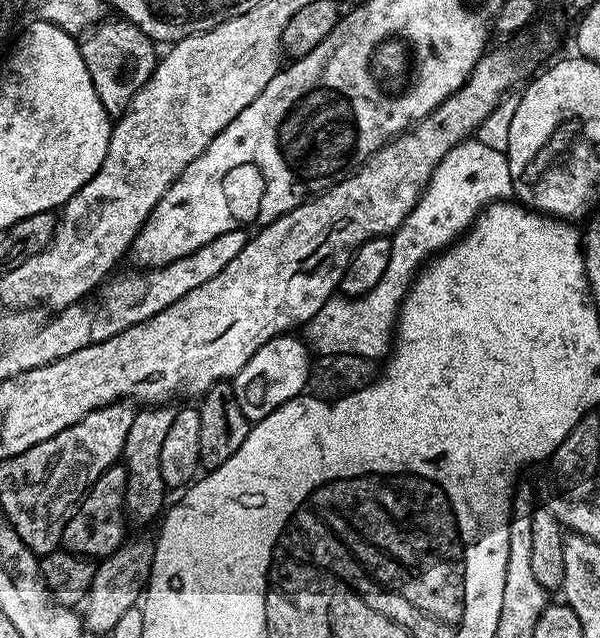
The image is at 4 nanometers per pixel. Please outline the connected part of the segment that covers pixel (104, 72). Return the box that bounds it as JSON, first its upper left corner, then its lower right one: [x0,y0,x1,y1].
[79,18,158,118]

